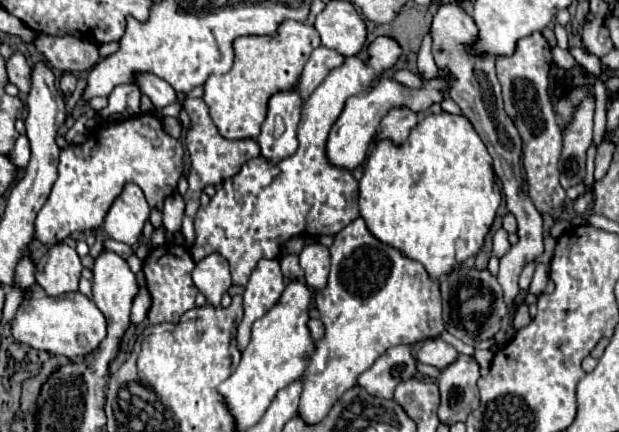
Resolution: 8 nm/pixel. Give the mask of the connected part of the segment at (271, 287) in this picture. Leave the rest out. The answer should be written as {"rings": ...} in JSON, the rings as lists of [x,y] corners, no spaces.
{"rings":[[[262,259],[244,291],[244,317],[238,325],[236,341],[240,351],[246,349],[250,341],[250,329],[256,319],[260,319],[268,309],[272,309],[284,291],[284,277],[276,259]]]}

